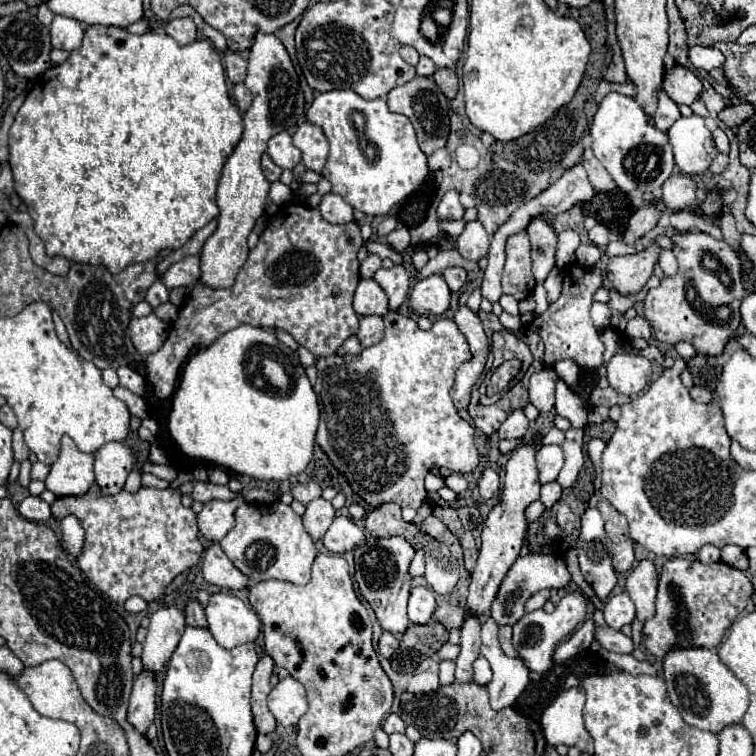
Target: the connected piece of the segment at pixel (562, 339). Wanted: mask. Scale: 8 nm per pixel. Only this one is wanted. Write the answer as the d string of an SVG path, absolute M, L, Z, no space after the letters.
M570 264L564 274L564 288L560 298L550 304L550 308L542 314L540 336L546 346L546 366L554 366L560 360L574 360L578 366L586 370L596 370L602 366L604 344L598 338L598 330L590 318L592 294L602 286L602 272L598 268L584 270L576 264Z

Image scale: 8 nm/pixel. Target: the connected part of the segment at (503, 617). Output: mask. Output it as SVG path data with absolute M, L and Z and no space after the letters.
M526 554L526 556L520 556L512 568L508 570L506 578L502 580L500 588L498 588L498 594L492 602L492 608L490 608L490 616L494 618L494 622L498 626L514 626L524 614L524 604L540 590L544 588L550 588L554 584L568 584L570 582L570 574L566 570L566 564L562 558L554 556L554 554Z

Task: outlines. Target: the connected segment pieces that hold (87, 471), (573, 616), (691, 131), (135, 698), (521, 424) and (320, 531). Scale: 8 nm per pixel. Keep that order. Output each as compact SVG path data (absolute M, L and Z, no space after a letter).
M70 436L62 438L58 460L50 466L46 488L56 496L86 494L94 484L94 454L84 454L76 448Z
M574 590L574 592L568 592L560 604L556 606L556 610L552 614L546 614L544 610L536 610L536 612L530 612L526 614L516 626L514 626L514 648L518 650L518 656L524 658L526 666L530 668L530 678L532 680L538 680L550 666L552 666L552 652L554 648L558 646L560 640L564 640L568 634L574 632L574 628L584 622L586 618L586 608L590 604L590 598L582 592L582 590Z
M702 116L678 118L668 130L670 144L674 148L674 160L682 174L700 174L708 170L710 162L718 154L712 132L706 128Z
M142 670L134 680L130 706L128 706L128 722L140 732L146 734L156 714L156 680L152 670Z
M514 410L506 422L500 426L498 434L500 438L506 438L506 440L514 440L516 436L524 436L528 430L528 418L524 416L522 410Z
M316 498L308 504L302 520L304 520L304 526L306 526L308 534L314 540L320 540L324 536L324 532L330 528L334 516L336 516L334 506L324 498Z

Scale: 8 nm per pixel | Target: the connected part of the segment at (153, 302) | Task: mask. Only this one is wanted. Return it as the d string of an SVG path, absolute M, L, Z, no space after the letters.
M156 280L156 282L150 286L150 290L148 290L148 294L146 294L146 302L148 302L152 308L168 302L168 288L162 284L162 280Z

